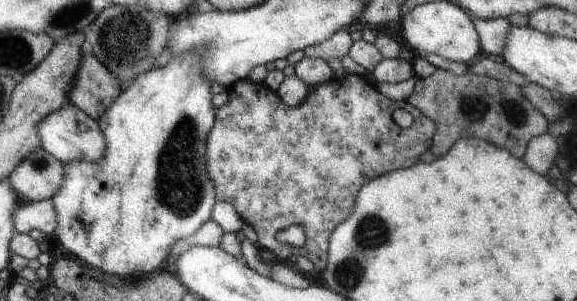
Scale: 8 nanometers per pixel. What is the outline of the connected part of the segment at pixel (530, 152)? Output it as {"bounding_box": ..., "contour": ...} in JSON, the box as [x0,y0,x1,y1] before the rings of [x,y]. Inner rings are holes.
{"bounding_box":[523,133,559,176],"contour":[[[547,133],[532,137],[526,145],[523,163],[535,173],[545,176],[547,169],[554,163],[553,159],[559,152],[555,140],[556,138]]]}

